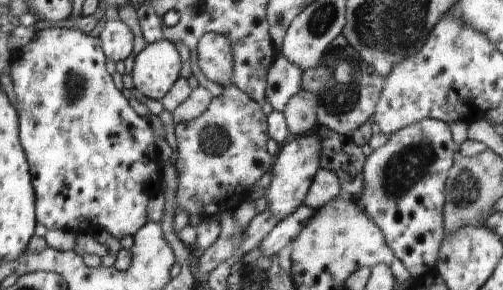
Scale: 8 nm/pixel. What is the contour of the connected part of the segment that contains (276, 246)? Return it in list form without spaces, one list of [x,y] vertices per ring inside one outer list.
[[[304,203],[301,204],[291,216],[277,222],[268,235],[262,239],[258,245],[261,253],[267,257],[277,255],[280,249],[296,239],[299,233],[303,231],[305,224],[309,223],[315,215],[315,210]]]

